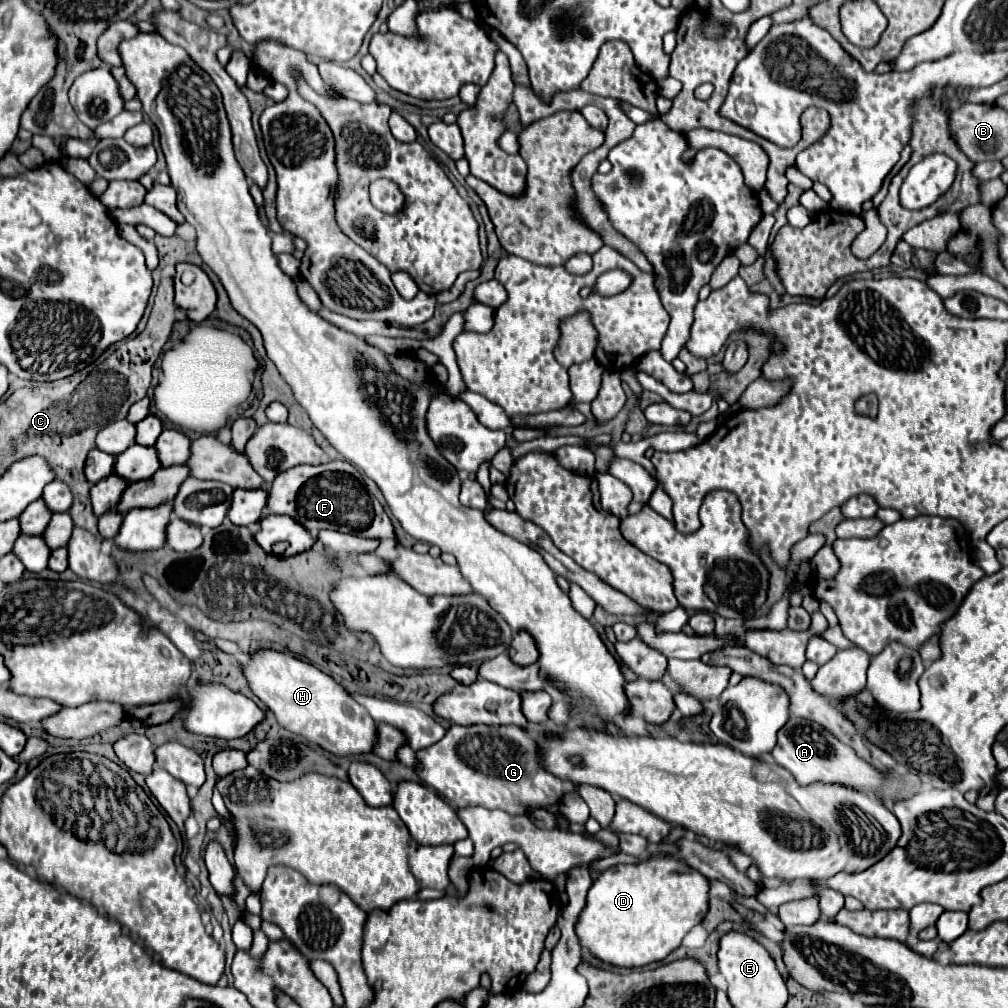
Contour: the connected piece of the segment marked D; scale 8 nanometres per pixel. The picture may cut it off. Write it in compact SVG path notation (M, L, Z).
M672 855L638 865L612 865L588 889L584 911L576 921L576 935L582 949L614 967L632 969L662 961L704 919L708 891L708 879Z

